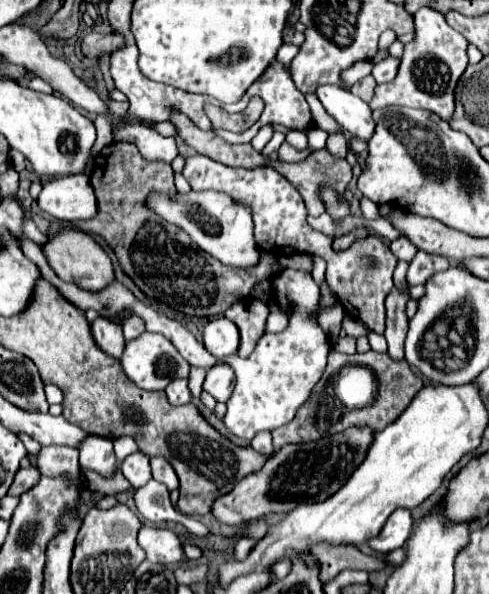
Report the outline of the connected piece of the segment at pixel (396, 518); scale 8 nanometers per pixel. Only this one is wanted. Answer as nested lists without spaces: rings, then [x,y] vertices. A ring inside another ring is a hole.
[[[396,509],[384,523],[382,531],[368,539],[368,547],[380,555],[386,555],[394,549],[404,547],[406,539],[410,537],[412,531],[412,517],[408,509]]]

